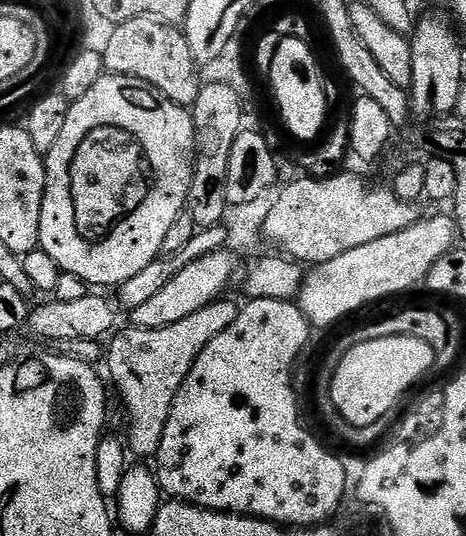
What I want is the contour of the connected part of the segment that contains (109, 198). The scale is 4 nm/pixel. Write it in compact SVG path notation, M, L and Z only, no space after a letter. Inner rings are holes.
M103 73L102 77L96 80L96 84L93 84L83 97L72 103L68 116L64 120L64 128L61 129L60 136L56 136L56 144L52 144L52 148L44 156L46 187L40 208L40 228L38 229L40 249L48 252L48 256L52 256L52 260L56 260L61 273L80 276L80 280L84 280L87 287L106 288L102 286L111 286L111 288L117 288L123 282L132 280L132 276L136 276L136 272L144 272L144 268L148 268L148 264L152 264L152 260L163 253L162 244L164 236L168 236L168 228L185 211L188 188L192 184L194 155L194 116L187 107L177 106L172 100L162 97L147 82L141 82L123 74Z

